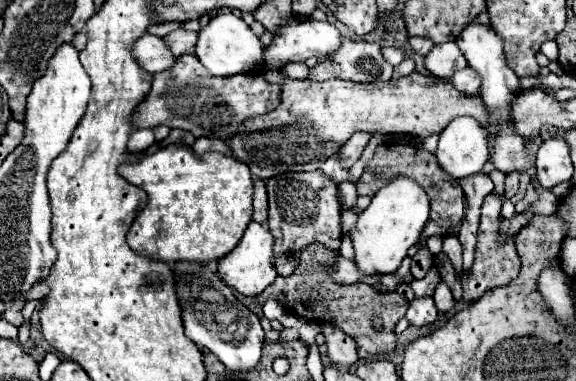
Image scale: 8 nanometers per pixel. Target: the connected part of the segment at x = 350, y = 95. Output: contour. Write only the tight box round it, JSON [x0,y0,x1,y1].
[228,73,492,179]

